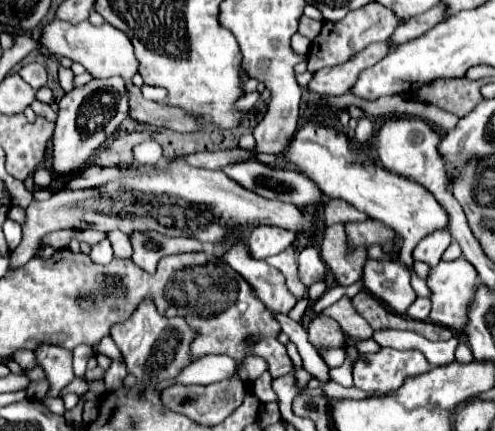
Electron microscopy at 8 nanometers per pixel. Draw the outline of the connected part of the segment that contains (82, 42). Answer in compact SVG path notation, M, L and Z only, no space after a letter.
M53 20L41 36L41 44L49 48L55 56L67 56L73 62L79 62L85 66L85 70L95 76L95 78L109 78L109 76L123 76L125 80L131 80L133 74L137 72L135 68L135 54L133 54L133 44L129 38L113 28L111 24L103 26L93 26L91 22L81 22L79 26L71 26L69 22L63 20Z

